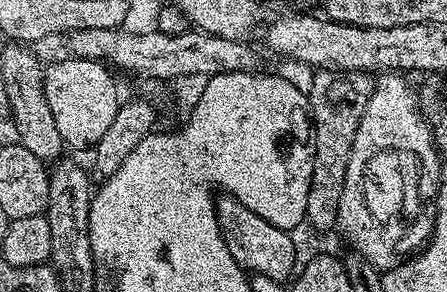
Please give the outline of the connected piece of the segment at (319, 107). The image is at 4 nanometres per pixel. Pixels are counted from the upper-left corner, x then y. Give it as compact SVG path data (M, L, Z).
M318 69L313 83L307 86L309 112L313 119L313 167L311 168L311 188L307 188L307 212L305 222L317 230L333 230L337 225L339 196L343 196L343 180L347 180L347 160L353 151L355 132L359 120L367 108L367 100L373 94L374 79L359 70L322 70Z

